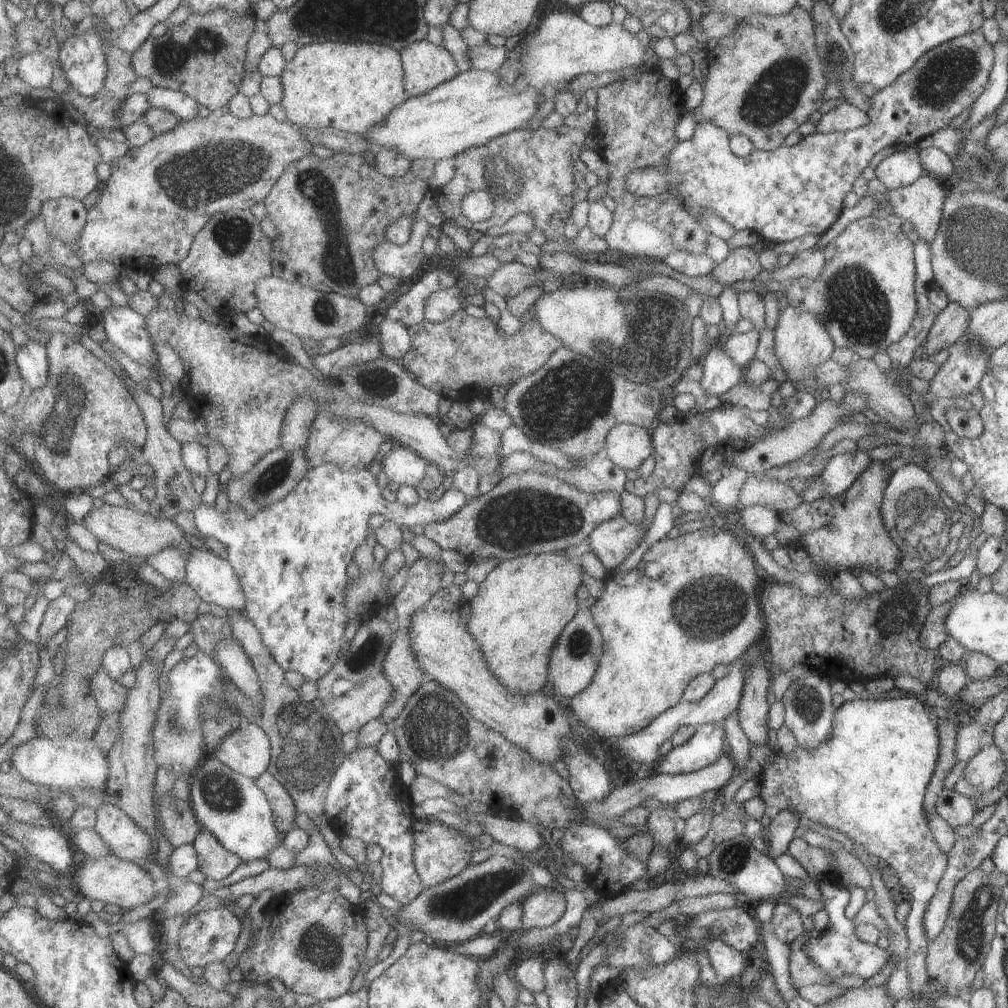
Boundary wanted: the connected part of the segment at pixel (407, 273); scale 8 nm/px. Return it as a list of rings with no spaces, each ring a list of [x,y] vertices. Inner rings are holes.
[[[421,218],[415,222],[411,230],[411,240],[404,245],[396,245],[387,240],[373,252],[377,268],[381,274],[398,279],[414,278],[415,270],[425,264],[425,250],[423,240],[429,236],[430,222]]]

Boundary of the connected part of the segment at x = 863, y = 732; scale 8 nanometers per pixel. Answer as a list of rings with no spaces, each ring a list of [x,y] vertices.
[[[913,694],[892,699],[863,695],[853,701],[845,701],[833,712],[831,732],[827,740],[823,740],[821,744],[817,744],[817,748],[809,752],[799,745],[788,754],[774,750],[772,763],[761,768],[758,775],[759,781],[762,781],[758,797],[765,804],[764,813],[770,820],[779,812],[789,810],[797,818],[838,830],[852,844],[862,846],[869,856],[885,860],[895,870],[900,886],[911,896],[911,906],[904,924],[908,940],[905,962],[911,999],[914,1000],[919,998],[919,992],[926,992],[928,976],[925,972],[925,958],[930,940],[925,936],[922,916],[947,864],[947,853],[941,852],[937,847],[923,811],[923,792],[939,756],[938,732],[935,731],[934,721],[928,717],[926,708],[926,700]]]

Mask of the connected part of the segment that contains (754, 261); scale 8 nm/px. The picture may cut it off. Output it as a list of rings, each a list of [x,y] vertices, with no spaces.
[[[737,247],[728,252],[725,260],[714,266],[708,276],[723,285],[730,285],[737,280],[753,280],[761,270],[757,253],[751,247]]]

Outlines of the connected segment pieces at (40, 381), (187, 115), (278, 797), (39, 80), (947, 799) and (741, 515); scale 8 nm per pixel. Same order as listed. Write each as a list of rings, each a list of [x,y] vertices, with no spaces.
[[[29,340],[17,354],[20,371],[31,389],[45,388],[51,376],[48,343]]]
[[[153,85],[145,96],[149,96],[152,107],[165,108],[178,114],[182,120],[193,120],[199,116],[199,103],[185,93]]]
[[[271,771],[265,772],[261,778],[257,780],[257,786],[267,794],[269,802],[273,807],[273,814],[276,816],[276,825],[279,832],[283,834],[292,831],[296,824],[297,803],[289,794],[288,788],[273,776]]]
[[[46,52],[20,55],[17,72],[32,88],[49,88],[53,80],[53,64]]]
[[[942,789],[936,797],[934,807],[935,814],[943,818],[951,828],[969,824],[976,812],[973,802],[953,789]]]
[[[747,506],[738,509],[733,514],[733,519],[745,531],[749,531],[753,536],[762,539],[768,534],[774,534],[779,528],[778,511],[768,506]]]

